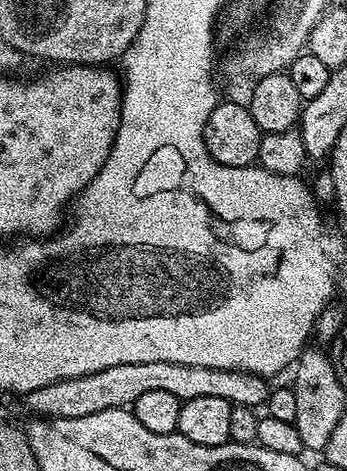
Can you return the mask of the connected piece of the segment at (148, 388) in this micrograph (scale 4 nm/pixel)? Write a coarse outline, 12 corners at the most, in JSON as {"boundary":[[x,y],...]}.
{"boundary":[[162,360],[114,364],[23,395],[29,415],[126,410],[145,392],[267,403],[258,374]]}

